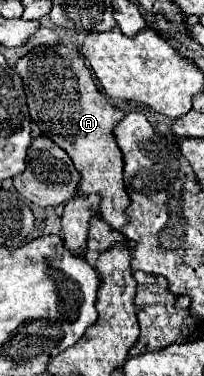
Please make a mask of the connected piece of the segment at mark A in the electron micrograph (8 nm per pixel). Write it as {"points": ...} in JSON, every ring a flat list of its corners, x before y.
{"points":[[72,43,34,47,16,61,16,71,24,81,32,121,70,155,76,171,82,175,80,193,100,195,100,217,108,221,112,229,120,229,126,223,124,209,128,205,128,193,122,181,124,157,114,137,114,125,118,125,126,113,116,109,108,97,98,91,90,69]]}

